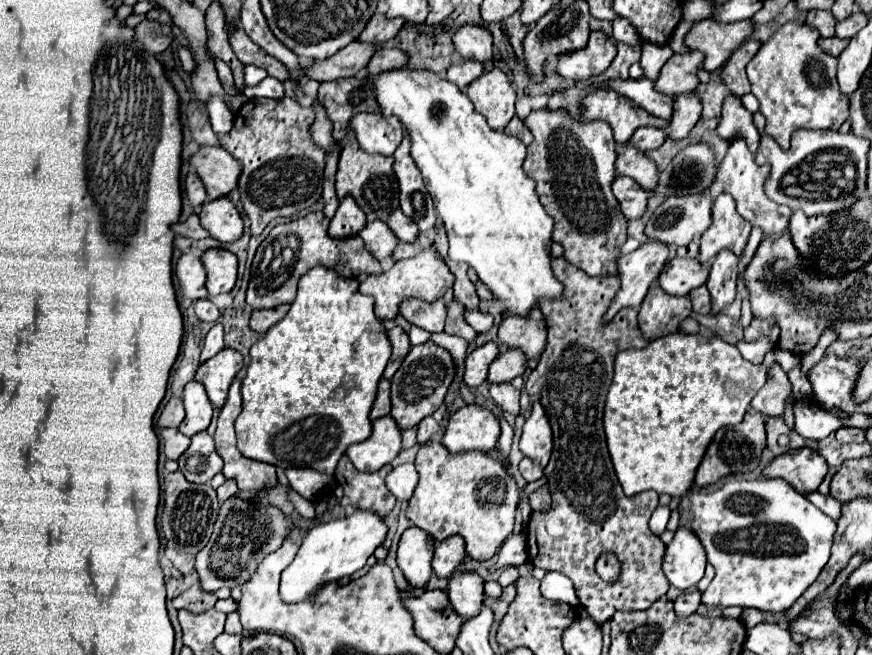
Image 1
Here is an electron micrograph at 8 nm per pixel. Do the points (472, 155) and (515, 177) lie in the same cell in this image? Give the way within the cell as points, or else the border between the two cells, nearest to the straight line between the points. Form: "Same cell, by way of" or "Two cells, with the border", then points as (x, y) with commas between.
Same cell, by way of (502, 182)

